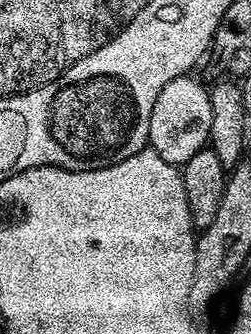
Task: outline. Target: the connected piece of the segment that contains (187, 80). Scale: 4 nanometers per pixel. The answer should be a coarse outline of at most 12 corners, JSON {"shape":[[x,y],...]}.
{"shape":[[181,75],[156,97],[149,150],[175,165],[210,141],[207,84]]}

